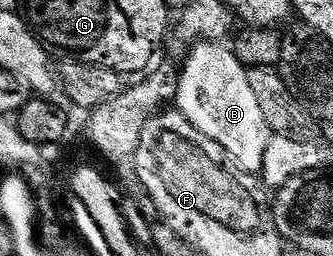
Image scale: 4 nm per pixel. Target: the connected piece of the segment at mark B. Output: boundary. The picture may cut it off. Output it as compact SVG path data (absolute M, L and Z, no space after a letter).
M199 43L192 49L195 50L183 61L183 70L177 73L174 104L178 112L183 113L201 135L222 147L226 160L240 174L258 174L263 151L273 134L265 115L261 115L253 87L249 87L247 69L226 44Z

